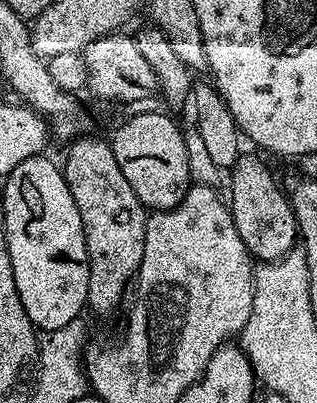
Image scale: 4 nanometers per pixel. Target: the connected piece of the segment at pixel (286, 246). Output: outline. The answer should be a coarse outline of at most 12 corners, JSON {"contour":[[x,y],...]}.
{"contour":[[243,155],[230,213],[251,257],[295,251],[294,207],[269,166]]}

